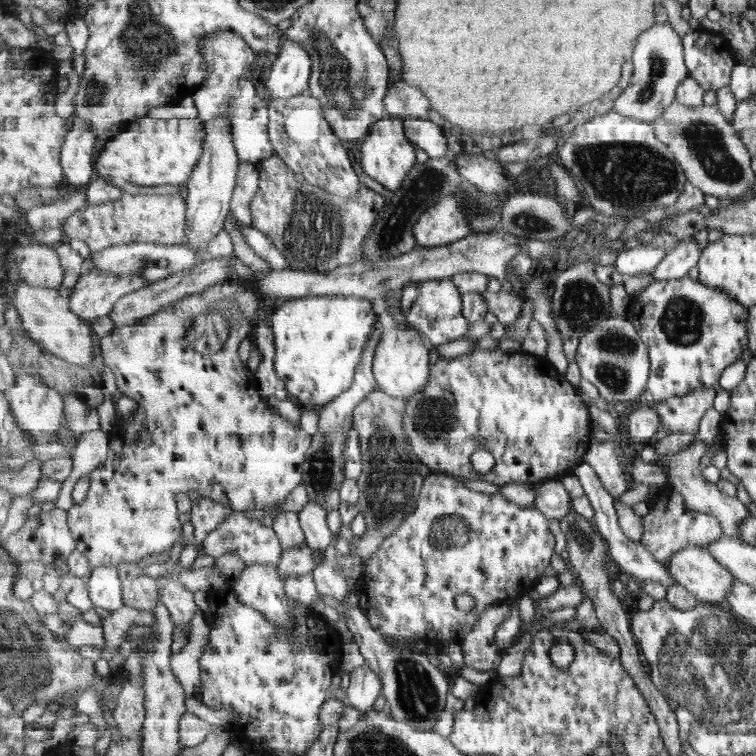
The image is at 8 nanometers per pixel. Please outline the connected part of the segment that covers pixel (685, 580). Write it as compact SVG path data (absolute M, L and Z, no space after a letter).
M710 547L679 550L665 566L702 604L725 602L736 581L736 575L712 555Z

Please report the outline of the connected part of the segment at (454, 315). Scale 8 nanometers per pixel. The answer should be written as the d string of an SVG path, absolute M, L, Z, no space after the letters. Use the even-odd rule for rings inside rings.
M451 279L409 282L402 291L401 310L413 328L423 333L429 344L442 345L464 338L469 330L469 321L463 313L463 296Z

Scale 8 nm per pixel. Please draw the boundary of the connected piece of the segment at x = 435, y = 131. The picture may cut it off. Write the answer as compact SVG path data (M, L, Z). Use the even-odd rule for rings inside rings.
M413 117L403 119L406 135L416 148L422 149L429 158L438 159L449 154L447 152L447 138L439 124L429 119L421 120Z

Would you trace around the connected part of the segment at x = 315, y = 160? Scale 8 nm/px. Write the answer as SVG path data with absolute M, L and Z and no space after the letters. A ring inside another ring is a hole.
M298 94L289 99L271 98L268 107L271 113L268 124L271 142L293 172L302 174L310 186L321 187L332 195L343 198L360 195L363 185L353 170L348 149L341 146L341 139L326 120L319 100L311 95Z

